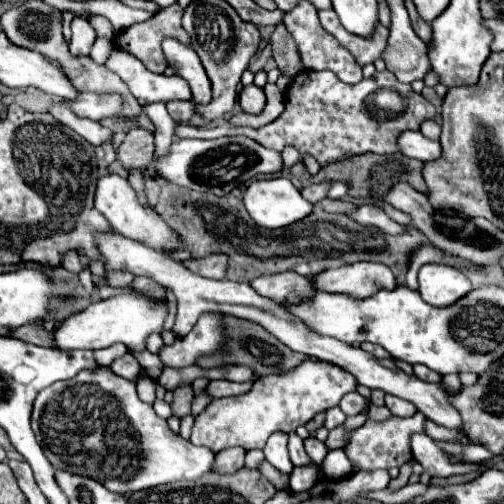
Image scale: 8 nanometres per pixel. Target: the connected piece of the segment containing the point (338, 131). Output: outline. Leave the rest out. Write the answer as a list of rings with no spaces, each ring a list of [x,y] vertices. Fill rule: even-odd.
[[[302,70],[292,78],[292,84],[286,90],[286,108],[270,124],[254,130],[250,126],[234,126],[226,120],[216,122],[212,128],[192,128],[178,126],[178,138],[220,138],[220,136],[248,136],[260,142],[266,148],[282,152],[284,146],[296,148],[302,156],[310,154],[320,166],[360,156],[366,152],[374,154],[394,154],[398,152],[398,136],[406,130],[418,130],[424,120],[434,118],[434,106],[422,96],[412,92],[408,84],[400,84],[392,72],[376,72],[372,78],[358,84],[344,84],[330,70]],[[390,88],[402,96],[402,110],[392,112],[378,108],[374,104],[374,94],[378,90]]]

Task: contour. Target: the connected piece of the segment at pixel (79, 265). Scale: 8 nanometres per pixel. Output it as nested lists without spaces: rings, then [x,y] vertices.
[[[76,252],[64,254],[64,264],[62,264],[62,266],[64,266],[66,270],[70,270],[70,272],[76,272],[76,274],[80,274],[84,268],[88,268],[88,264],[80,262],[80,258],[78,258]]]

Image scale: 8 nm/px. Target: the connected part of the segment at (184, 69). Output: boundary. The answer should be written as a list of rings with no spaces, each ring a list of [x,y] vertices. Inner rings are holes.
[[[166,38],[162,42],[162,50],[164,50],[168,66],[174,68],[174,72],[190,84],[194,102],[206,104],[212,98],[212,86],[210,86],[210,80],[204,72],[204,66],[200,64],[200,58],[196,56],[196,52],[190,46],[186,46],[174,38]]]

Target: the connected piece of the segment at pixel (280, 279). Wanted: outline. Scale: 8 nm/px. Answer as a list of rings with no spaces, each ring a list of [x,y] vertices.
[[[280,272],[280,274],[270,274],[270,276],[258,276],[250,282],[250,286],[260,294],[266,296],[274,302],[284,302],[290,292],[300,292],[300,294],[312,294],[314,288],[310,284],[308,276],[300,276],[296,272]]]

